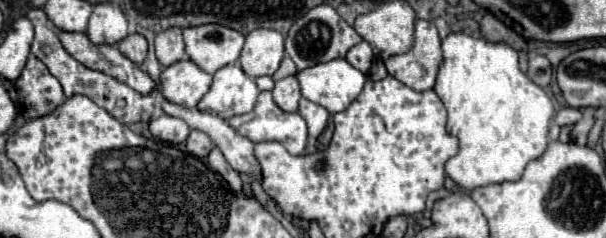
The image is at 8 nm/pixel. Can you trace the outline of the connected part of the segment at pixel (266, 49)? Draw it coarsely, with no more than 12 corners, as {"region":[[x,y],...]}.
{"region":[[253,30],[239,56],[251,78],[273,76],[283,60],[277,30]]}

